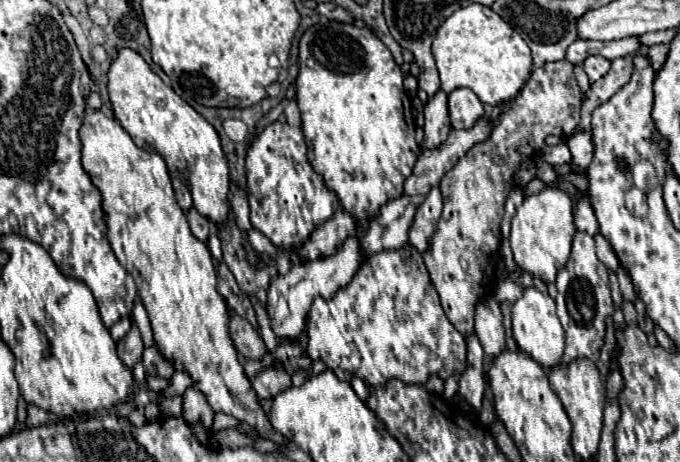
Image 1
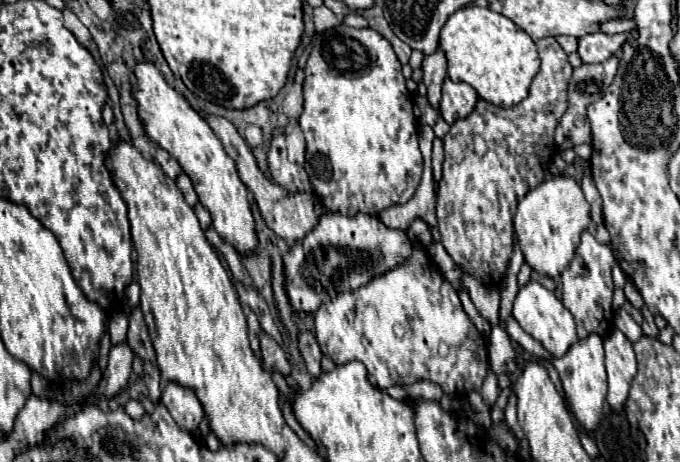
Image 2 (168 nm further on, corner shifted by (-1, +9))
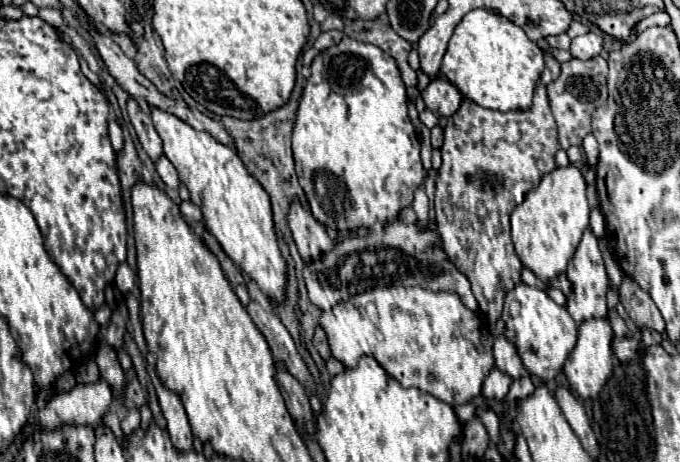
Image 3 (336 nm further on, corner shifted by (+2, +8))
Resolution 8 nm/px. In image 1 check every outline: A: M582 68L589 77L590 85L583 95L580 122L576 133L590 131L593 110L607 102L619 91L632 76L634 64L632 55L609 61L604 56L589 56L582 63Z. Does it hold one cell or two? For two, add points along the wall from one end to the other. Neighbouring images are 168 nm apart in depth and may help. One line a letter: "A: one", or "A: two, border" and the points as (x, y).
A: two, border (611, 61), (608, 70), (590, 83)

